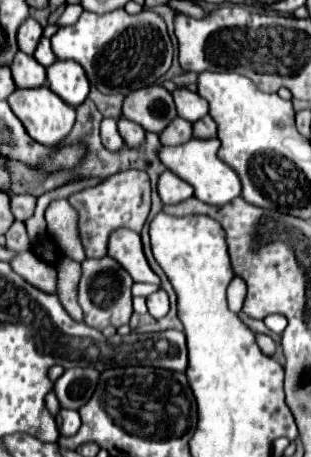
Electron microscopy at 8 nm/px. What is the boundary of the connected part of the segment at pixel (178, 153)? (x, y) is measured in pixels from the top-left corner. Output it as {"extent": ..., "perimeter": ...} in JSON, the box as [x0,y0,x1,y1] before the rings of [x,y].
{"extent":[159,138,241,206],"perimeter":[[[193,138],[181,146],[173,146],[173,148],[163,146],[159,156],[161,156],[161,162],[171,172],[185,178],[195,188],[195,198],[199,198],[201,202],[213,204],[213,206],[223,206],[223,204],[229,204],[233,198],[241,196],[241,180],[239,180],[237,172],[217,156],[219,148],[221,148],[221,142],[217,138],[215,140]]]}

